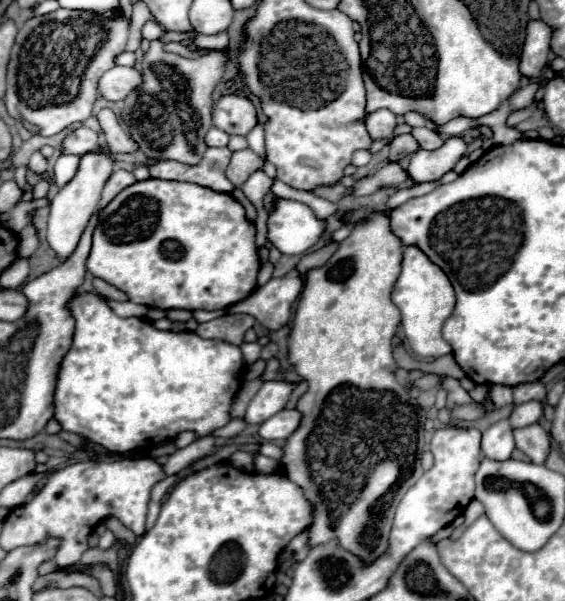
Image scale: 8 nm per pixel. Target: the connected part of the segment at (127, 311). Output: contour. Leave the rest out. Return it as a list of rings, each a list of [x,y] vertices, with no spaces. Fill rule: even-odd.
[[[108,301],[108,305],[110,305],[120,317],[140,317],[140,319],[144,319],[146,313],[148,313],[148,307],[136,305],[136,303],[132,303],[132,301],[124,301],[124,303],[120,303],[120,301]]]

